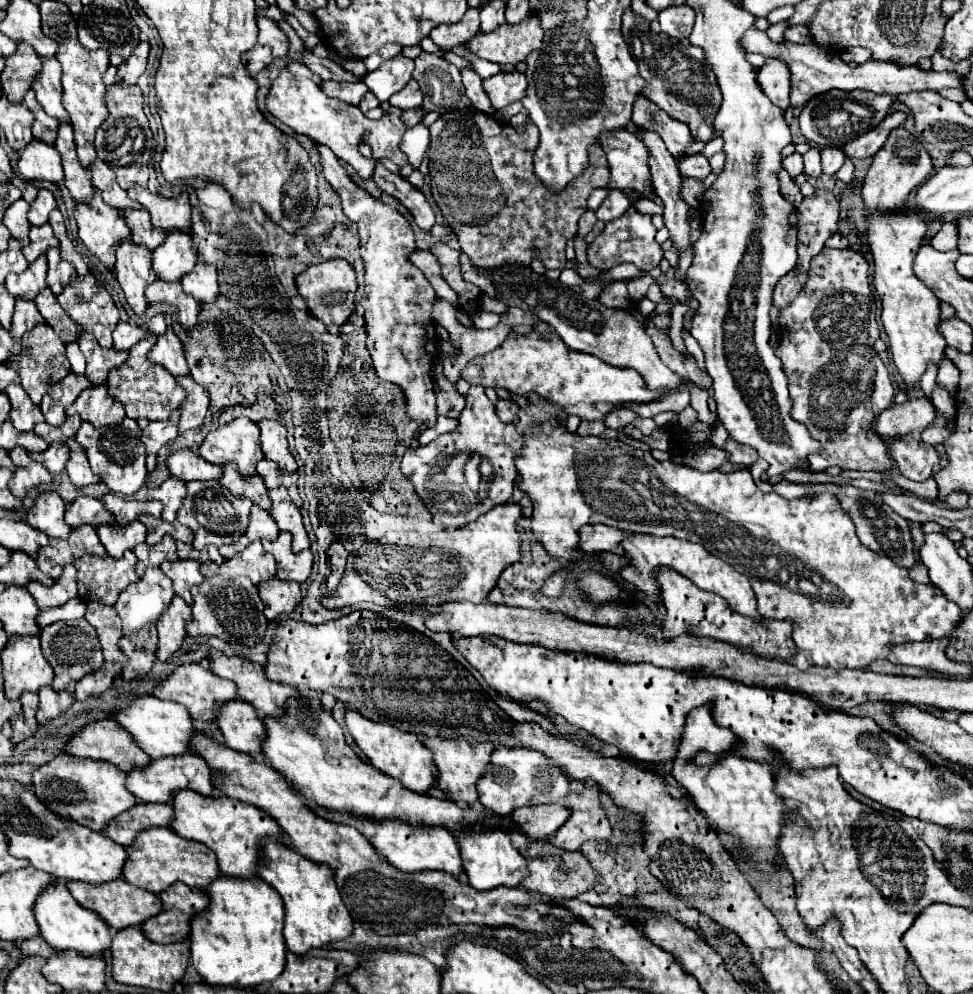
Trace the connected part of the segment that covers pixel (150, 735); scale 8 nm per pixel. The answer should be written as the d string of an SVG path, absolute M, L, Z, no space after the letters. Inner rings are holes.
M143 696L135 700L129 708L115 714L115 720L133 734L137 746L147 752L151 758L165 758L165 756L183 756L191 754L191 738L199 734L199 730L193 726L191 714L187 714L187 708L179 706L177 702L159 700L155 696Z

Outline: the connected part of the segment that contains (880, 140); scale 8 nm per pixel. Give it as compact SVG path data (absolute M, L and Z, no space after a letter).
M895 112L891 116L887 116L875 130L863 134L863 138L857 138L855 142L849 142L847 146L843 146L843 154L851 160L855 158L867 158L867 156L875 156L877 150L885 144L889 132L897 126L901 126L905 122L905 114L903 112Z

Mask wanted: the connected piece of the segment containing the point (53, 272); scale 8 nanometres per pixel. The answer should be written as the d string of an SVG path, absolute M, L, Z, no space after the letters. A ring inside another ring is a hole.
M57 248L47 250L47 260L49 260L47 288L51 288L51 292L57 296L63 290L63 286L67 286L67 282L71 282L71 278L75 278L75 268L71 268L69 262L59 258Z

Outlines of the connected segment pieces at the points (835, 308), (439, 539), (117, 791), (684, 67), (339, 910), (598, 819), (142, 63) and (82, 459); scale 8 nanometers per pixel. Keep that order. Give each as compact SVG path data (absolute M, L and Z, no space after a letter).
M823 248L821 254L811 260L809 280L801 294L783 312L779 312L783 340L775 354L781 358L783 372L789 378L789 392L793 398L791 416L807 426L811 438L823 444L823 454L809 458L813 472L839 466L843 470L875 470L891 476L895 470L887 444L871 430L873 420L889 408L895 398L895 388L885 364L881 358L871 358L873 342L879 338L877 306L871 292L869 264L859 252Z
M503 504L503 506L493 506L487 514L479 516L475 522L467 524L465 528L459 528L459 534L422 534L418 532L396 532L390 531L387 534L387 542L408 546L413 548L423 548L423 550L439 550L447 554L459 554L461 562L461 576L463 580L449 592L449 600L463 602L469 600L473 604L485 602L487 594L495 588L499 574L511 566L513 562L521 560L521 532L517 530L519 522L523 520L523 508L519 504Z
M61 754L33 772L35 796L57 816L75 820L93 832L103 832L109 820L137 804L137 798L131 796L131 792L125 788L125 782L127 772L111 766L111 762L95 762L87 758L75 758L71 754Z
M631 10L623 14L623 36L631 50L631 56L639 64L641 76L645 78L643 94L663 108L671 118L685 122L691 128L693 138L701 142L709 142L715 138L713 118L721 106L721 92L717 80L709 66L705 64L703 50L699 46L681 46L669 40L661 40L659 34L651 32L649 22L633 16Z
M267 840L259 858L259 876L273 886L285 904L285 928L283 936L287 948L299 956L313 948L325 948L331 942L343 940L353 934L353 920L345 908L341 894L335 886L329 866L315 864L303 858L299 852Z
M597 784L585 786L581 794L569 796L571 816L569 820L549 838L551 844L565 850L579 850L587 840L611 838L611 824L601 806L601 788Z
M139 42L139 46L133 50L131 58L117 68L115 82L119 86L133 86L133 84L137 84L139 76L145 72L149 50L151 50L151 44L149 42Z
M69 440L67 446L71 448L71 458L69 458L65 470L67 470L69 478L71 478L71 484L75 488L85 488L85 486L97 484L99 478L95 478L95 474L91 472L87 456L85 456L85 450L75 440Z

